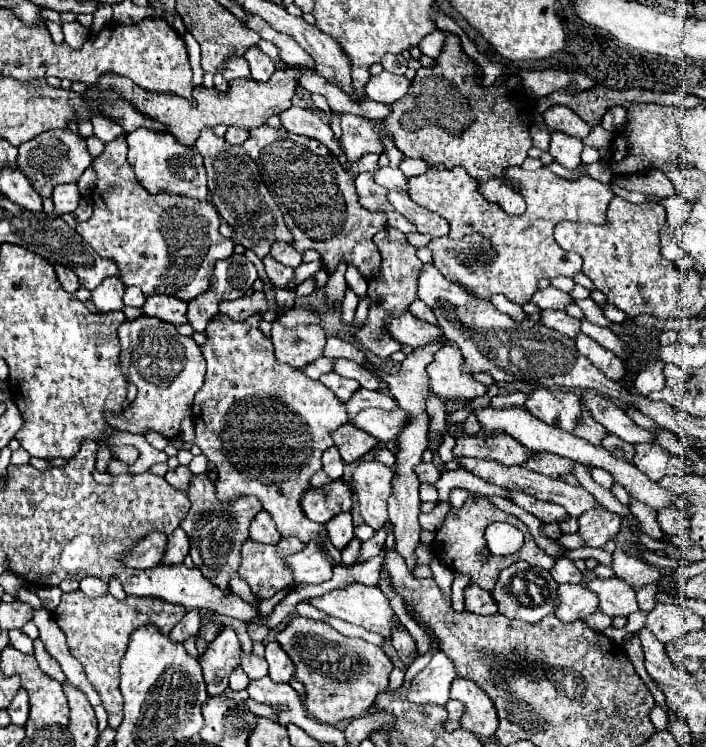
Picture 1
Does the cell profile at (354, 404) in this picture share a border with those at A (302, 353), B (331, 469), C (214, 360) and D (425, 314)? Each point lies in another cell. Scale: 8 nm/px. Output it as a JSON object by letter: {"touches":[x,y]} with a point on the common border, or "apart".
{"A":"apart","B":"apart","C":{"touches":[347,412]},"D":"apart"}

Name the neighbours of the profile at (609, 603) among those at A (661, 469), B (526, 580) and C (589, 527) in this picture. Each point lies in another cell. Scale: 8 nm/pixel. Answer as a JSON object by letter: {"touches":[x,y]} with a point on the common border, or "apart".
{"A":"apart","B":"apart","C":"apart"}

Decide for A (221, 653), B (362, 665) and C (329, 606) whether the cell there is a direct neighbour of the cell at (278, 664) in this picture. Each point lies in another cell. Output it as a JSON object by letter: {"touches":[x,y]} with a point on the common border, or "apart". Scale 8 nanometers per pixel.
{"A":"apart","B":{"touches":[288,656]},"C":"apart"}

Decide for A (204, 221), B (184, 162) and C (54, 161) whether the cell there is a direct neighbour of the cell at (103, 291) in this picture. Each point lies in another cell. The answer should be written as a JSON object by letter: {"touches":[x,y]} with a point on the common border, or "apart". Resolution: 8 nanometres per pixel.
{"A":{"touches":[122,282]},"B":"apart","C":"apart"}

